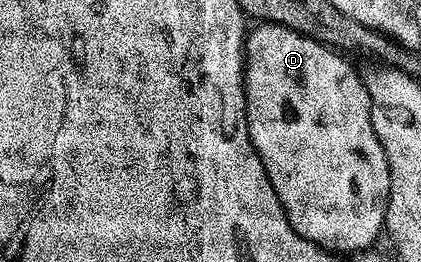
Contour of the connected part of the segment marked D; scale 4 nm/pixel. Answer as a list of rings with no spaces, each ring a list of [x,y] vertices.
[[[255,23],[249,29],[246,38],[246,50],[244,53],[246,121],[248,122],[250,137],[254,143],[254,149],[260,154],[260,162],[264,162],[264,170],[272,182],[272,190],[276,190],[276,198],[280,198],[292,230],[296,230],[296,234],[300,234],[305,240],[310,240],[316,245],[318,245],[318,204],[326,204],[326,196],[330,196],[330,200],[342,200],[342,204],[346,204],[346,200],[350,200],[350,204],[358,204],[358,196],[350,196],[350,192],[382,192],[382,196],[388,196],[390,193],[388,158],[382,152],[380,138],[376,138],[376,130],[372,128],[370,95],[366,89],[366,81],[360,75],[360,72],[357,72],[345,58],[347,59],[341,51],[323,44],[320,40],[313,40],[303,32],[297,32],[283,24]]]

